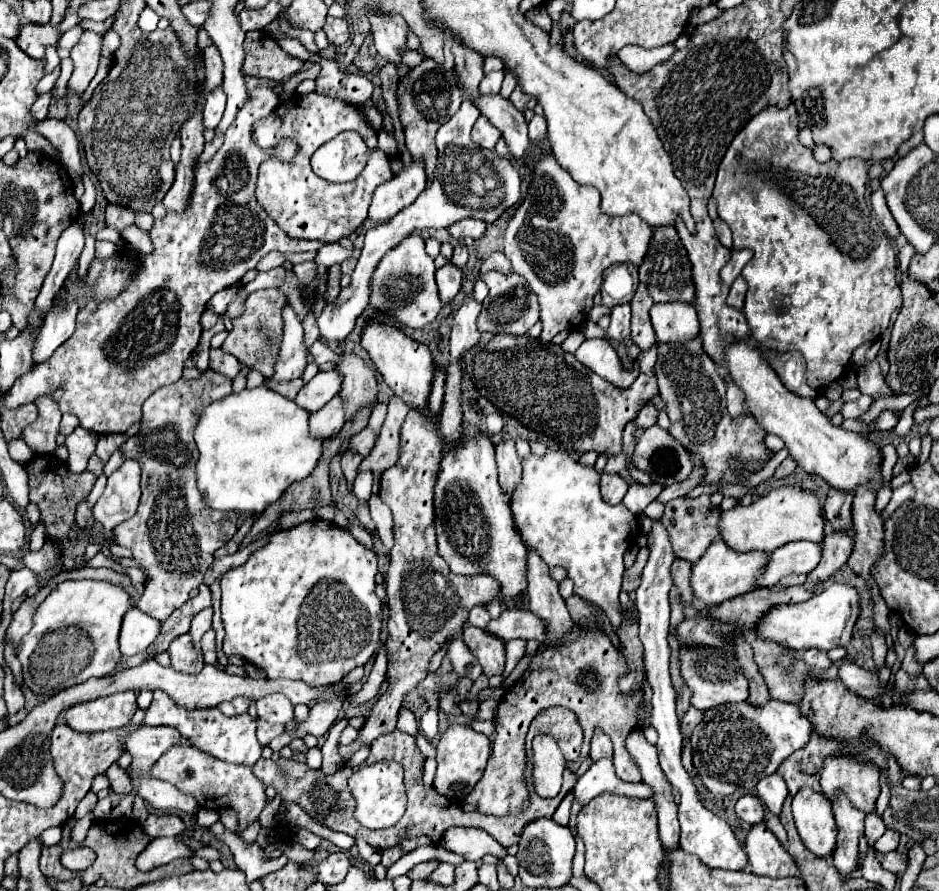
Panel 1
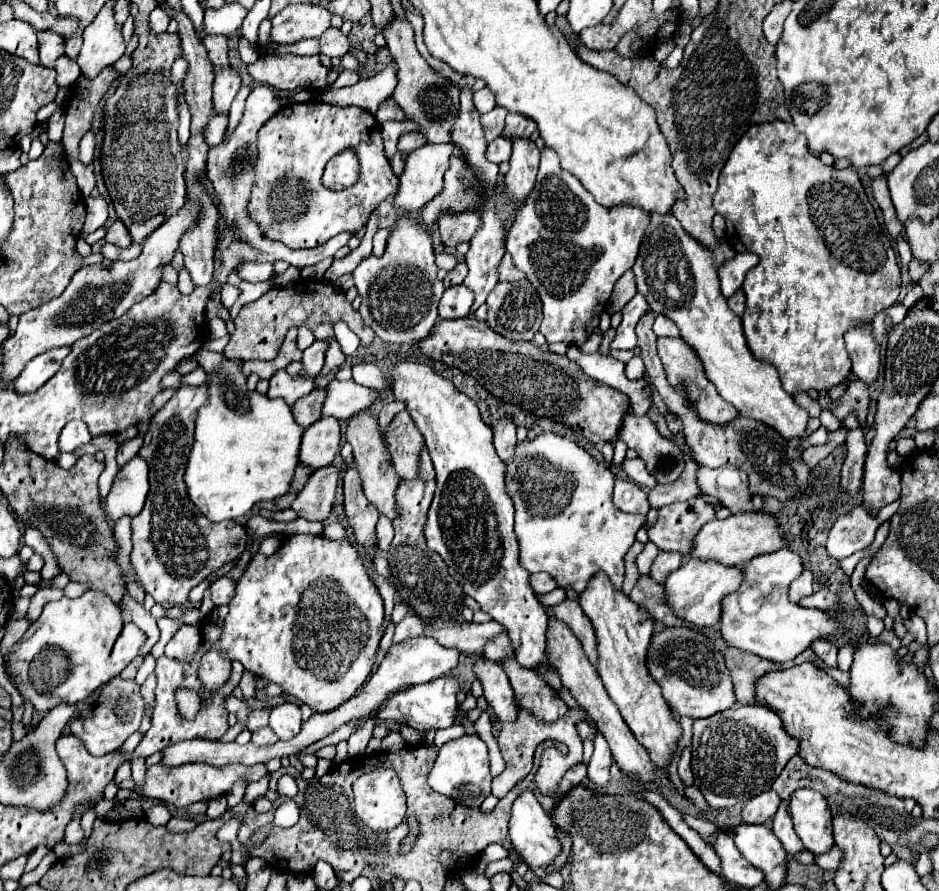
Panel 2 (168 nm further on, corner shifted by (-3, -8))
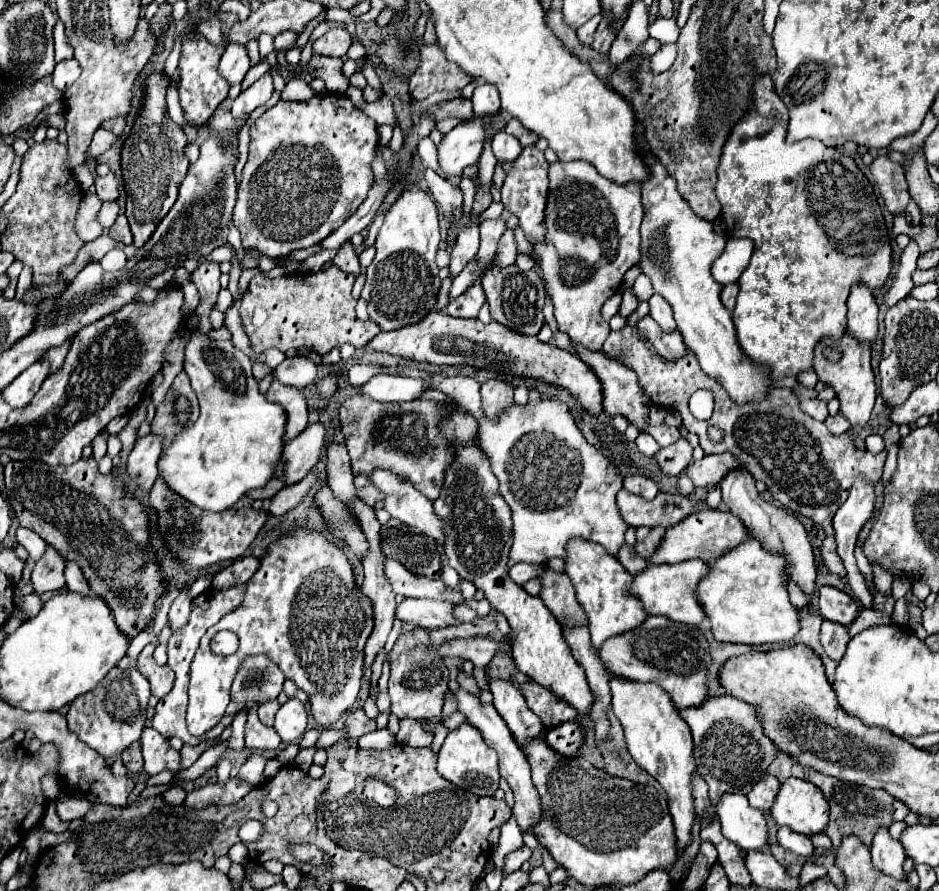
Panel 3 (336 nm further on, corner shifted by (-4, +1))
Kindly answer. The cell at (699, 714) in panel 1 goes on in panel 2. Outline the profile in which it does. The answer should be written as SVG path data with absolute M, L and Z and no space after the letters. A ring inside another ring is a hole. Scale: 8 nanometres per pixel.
M685 748L679 758L679 778L683 786L693 786L693 774L691 774L691 748Z

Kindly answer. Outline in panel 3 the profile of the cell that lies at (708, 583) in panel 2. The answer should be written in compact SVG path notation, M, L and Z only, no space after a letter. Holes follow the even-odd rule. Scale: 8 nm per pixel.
M700 559L682 561L682 563L662 563L662 565L648 565L638 577L634 577L634 583L630 587L630 593L640 597L644 603L644 609L648 615L666 615L672 621L686 623L686 625L700 625L706 619L706 613L698 601L698 583L702 577L708 575L708 563Z

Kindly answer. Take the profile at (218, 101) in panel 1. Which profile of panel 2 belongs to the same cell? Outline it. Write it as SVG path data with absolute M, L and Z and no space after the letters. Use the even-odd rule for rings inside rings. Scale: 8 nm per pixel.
M225 66L225 70L215 68L213 82L213 106L217 112L227 112L235 94L241 88L241 76L233 66Z

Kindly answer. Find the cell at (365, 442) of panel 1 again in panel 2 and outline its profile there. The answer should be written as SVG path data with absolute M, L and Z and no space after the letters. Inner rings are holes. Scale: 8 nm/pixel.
M325 466L311 472L303 490L291 504L291 508L297 512L299 518L325 520L331 514L339 474L341 470L335 466Z

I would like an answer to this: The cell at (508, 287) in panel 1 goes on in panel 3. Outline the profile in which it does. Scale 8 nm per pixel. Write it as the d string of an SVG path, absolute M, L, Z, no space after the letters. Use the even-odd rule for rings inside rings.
M516 265L506 269L488 269L482 277L482 289L486 293L490 315L494 321L502 323L504 327L524 333L524 335L536 335L544 323L542 307L544 307L544 283L536 269L522 271Z

